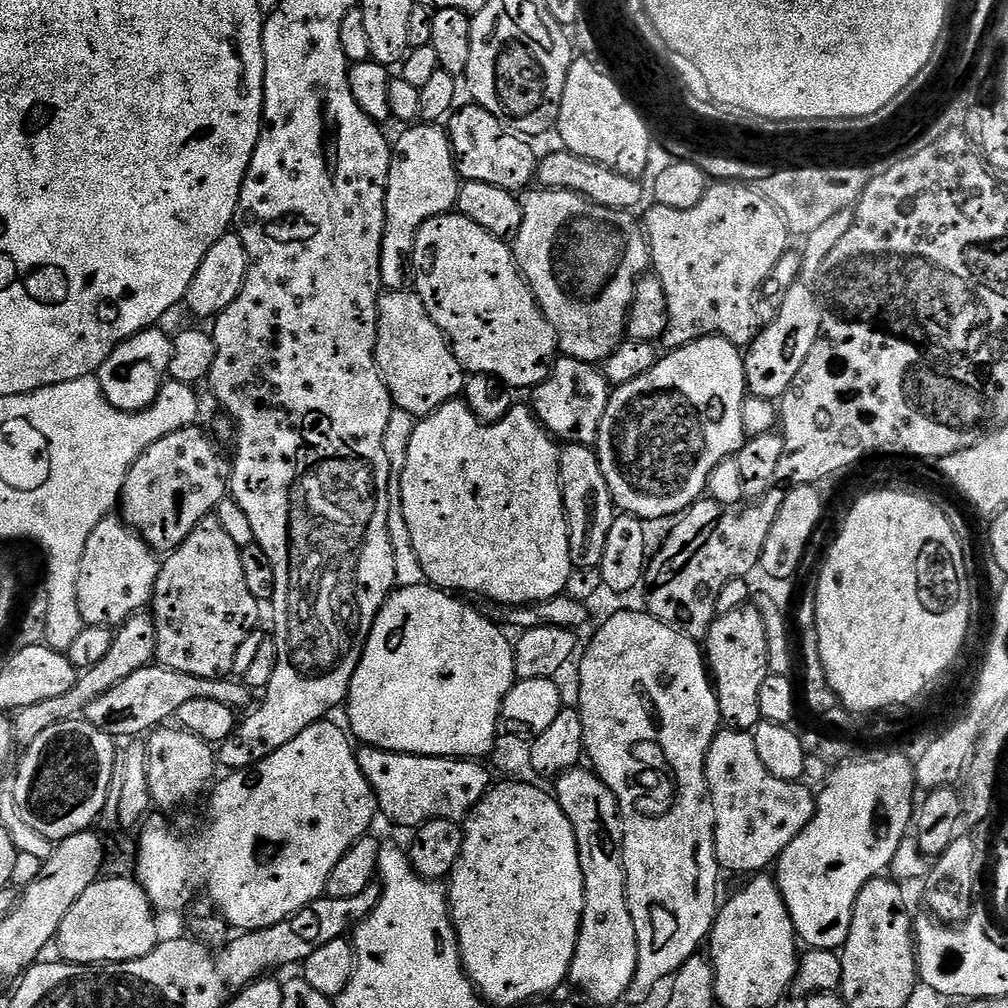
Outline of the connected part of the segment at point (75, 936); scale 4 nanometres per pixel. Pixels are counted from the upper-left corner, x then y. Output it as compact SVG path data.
M101 878L93 882L70 906L70 914L62 918L62 926L58 930L54 943L60 948L61 957L70 964L117 964L127 960L137 960L155 950L162 939L162 933L156 929L157 913L154 911L144 888L132 878Z

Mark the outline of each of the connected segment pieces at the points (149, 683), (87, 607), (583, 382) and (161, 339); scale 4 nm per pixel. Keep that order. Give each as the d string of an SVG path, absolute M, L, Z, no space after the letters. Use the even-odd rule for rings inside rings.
M153 662L147 668L137 670L135 674L130 674L130 678L126 678L123 682L118 682L118 686L114 686L111 690L106 690L106 694L102 694L98 698L94 698L94 702L90 702L90 706L86 706L86 710L82 713L83 719L89 720L94 726L98 726L98 730L102 730L107 736L113 738L140 738L145 734L151 733L153 730L167 725L168 720L175 717L182 710L182 706L186 706L186 702L194 702L196 696L205 696L214 702L222 702L226 706L230 706L233 710L247 709L254 696L253 689L247 684L236 678L198 678L194 674L182 674L182 670L170 670L163 668L159 662Z
M110 514L94 526L82 566L78 570L78 594L75 611L85 625L106 626L115 629L126 623L152 603L154 586L158 582L161 561L157 553L134 531L123 515Z
M561 355L552 366L552 373L541 384L531 389L530 407L537 420L552 433L557 441L564 444L595 445L598 438L598 426L602 426L602 414L606 414L606 406L612 397L612 388L597 365L587 364L573 356Z
M153 326L123 340L101 366L98 379L104 396L120 412L140 412L143 408L149 408L169 379L173 337L167 336L162 329L163 327Z

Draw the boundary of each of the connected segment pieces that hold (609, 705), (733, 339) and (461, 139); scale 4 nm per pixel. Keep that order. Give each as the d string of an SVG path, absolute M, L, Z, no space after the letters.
M647 611L616 612L596 633L588 644L588 649L579 657L580 660L580 704L578 711L584 727L584 750L587 759L592 759L591 767L600 781L616 795L620 804L620 816L624 819L624 873L628 879L628 905L634 922L634 934L638 946L638 962L636 963L636 977L628 988L627 1003L646 1002L650 990L658 983L667 981L676 975L676 972L691 956L701 951L700 943L709 939L712 924L716 920L718 899L716 887L720 884L722 869L716 857L716 811L712 805L712 797L708 791L706 778L706 758L712 745L712 739L721 731L720 707L714 681L706 663L705 653L697 641L689 636L683 636L668 624L662 623Z
M744 182L713 183L706 190L702 202L698 202L698 206L690 206L690 210L670 210L670 206L662 206L658 203L653 203L651 207L652 209L645 216L642 216L642 227L644 235L648 238L651 271L664 283L664 289L666 290L668 325L662 337L663 343L668 343L667 347L669 349L685 348L690 342L700 340L704 336L721 336L723 340L729 340L737 348L741 350L747 349L748 345L756 339L758 331L756 302L760 295L760 289L772 277L774 266L778 266L778 258L782 258L782 254L789 251L790 248L790 244L788 244L790 233L786 222L778 214L778 210L774 210L774 206L770 206L770 202L766 202L766 198L760 191Z
M468 102L465 108L457 107L447 121L446 131L448 139L452 142L452 154L456 158L456 171L461 181L490 182L490 186L502 186L502 190L519 193L531 185L528 183L536 180L538 152L528 145L531 143L525 137L513 132L508 125L503 124L494 114L487 112L480 104Z

